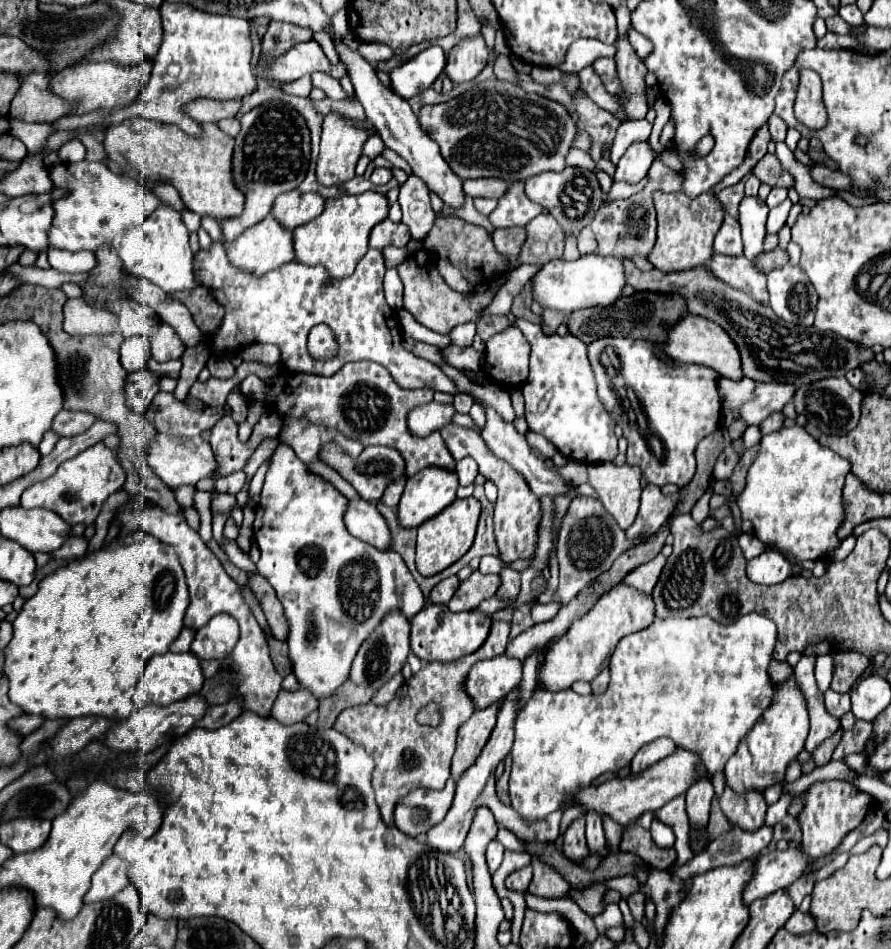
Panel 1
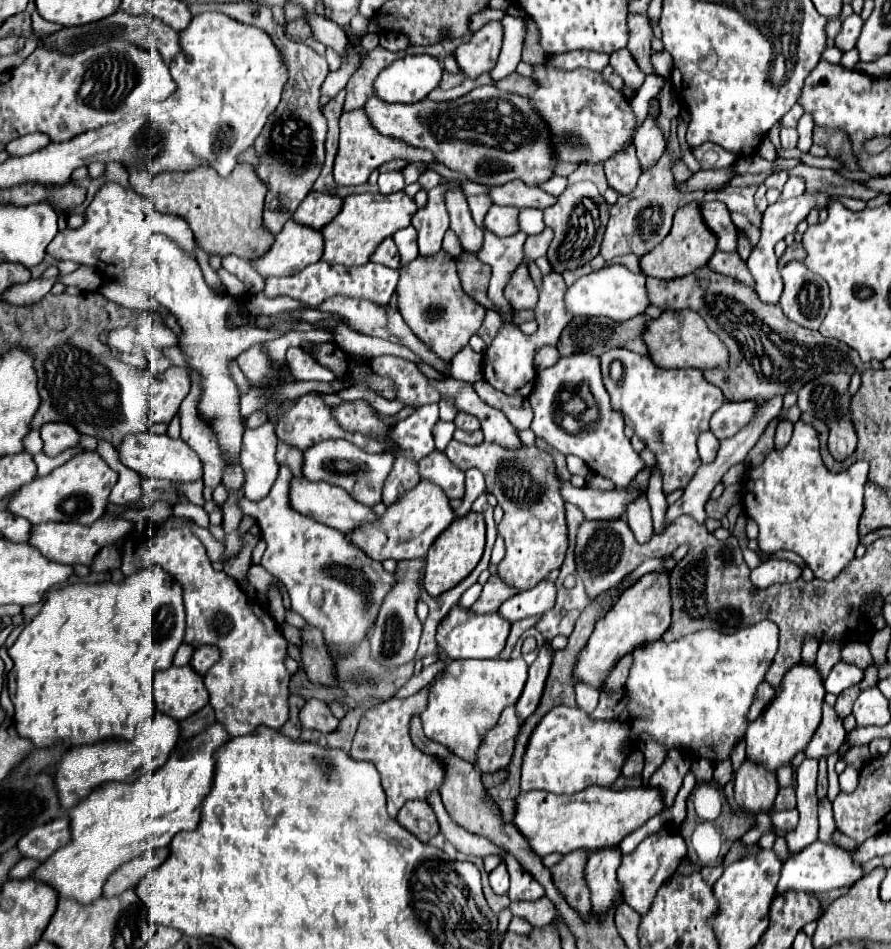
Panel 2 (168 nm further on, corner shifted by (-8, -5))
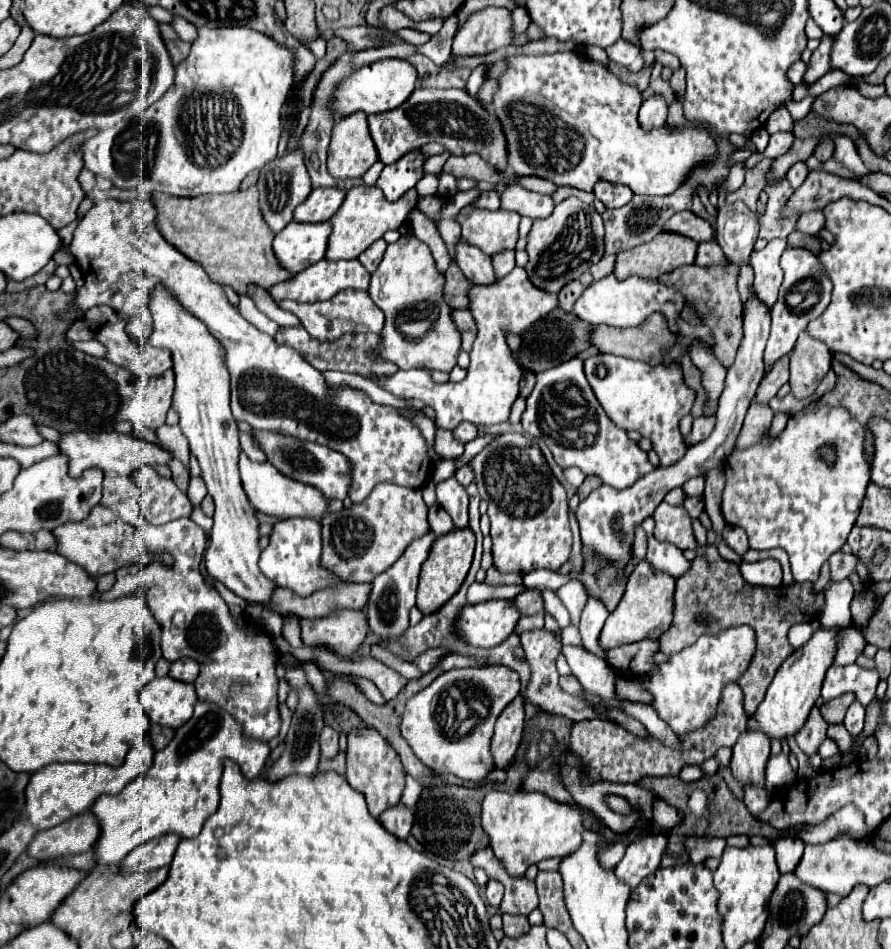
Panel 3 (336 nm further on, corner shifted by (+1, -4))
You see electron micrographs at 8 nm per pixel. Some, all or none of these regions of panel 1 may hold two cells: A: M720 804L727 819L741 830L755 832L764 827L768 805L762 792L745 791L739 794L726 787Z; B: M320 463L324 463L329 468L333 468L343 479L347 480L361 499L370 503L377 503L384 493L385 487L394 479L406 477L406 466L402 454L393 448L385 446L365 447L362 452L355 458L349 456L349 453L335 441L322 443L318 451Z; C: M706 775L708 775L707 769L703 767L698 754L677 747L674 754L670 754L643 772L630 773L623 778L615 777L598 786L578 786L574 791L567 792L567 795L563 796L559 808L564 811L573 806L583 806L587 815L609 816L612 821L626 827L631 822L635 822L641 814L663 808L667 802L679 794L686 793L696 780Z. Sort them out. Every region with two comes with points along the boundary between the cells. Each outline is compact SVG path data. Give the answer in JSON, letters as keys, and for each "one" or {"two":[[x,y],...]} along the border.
{"A":"one","B":"one","C":"one"}

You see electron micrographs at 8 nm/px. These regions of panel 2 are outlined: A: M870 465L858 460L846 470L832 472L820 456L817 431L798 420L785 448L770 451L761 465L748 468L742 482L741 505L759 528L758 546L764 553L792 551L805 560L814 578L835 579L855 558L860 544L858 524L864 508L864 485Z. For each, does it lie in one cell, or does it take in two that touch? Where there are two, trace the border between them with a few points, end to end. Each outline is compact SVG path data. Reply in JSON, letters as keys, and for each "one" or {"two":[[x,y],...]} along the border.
{"A":"one"}

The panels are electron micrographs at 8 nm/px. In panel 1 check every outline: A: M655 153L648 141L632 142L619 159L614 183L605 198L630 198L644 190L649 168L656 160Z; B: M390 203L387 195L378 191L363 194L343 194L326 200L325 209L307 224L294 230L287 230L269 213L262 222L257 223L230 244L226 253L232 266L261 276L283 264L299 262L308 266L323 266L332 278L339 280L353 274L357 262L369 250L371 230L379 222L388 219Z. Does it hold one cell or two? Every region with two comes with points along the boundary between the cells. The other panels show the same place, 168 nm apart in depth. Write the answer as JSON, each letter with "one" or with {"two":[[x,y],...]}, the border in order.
{"A":{"two":[[646,177],[634,183],[623,180],[614,181]]},"B":{"two":[[292,230],[293,245],[294,260]]}}

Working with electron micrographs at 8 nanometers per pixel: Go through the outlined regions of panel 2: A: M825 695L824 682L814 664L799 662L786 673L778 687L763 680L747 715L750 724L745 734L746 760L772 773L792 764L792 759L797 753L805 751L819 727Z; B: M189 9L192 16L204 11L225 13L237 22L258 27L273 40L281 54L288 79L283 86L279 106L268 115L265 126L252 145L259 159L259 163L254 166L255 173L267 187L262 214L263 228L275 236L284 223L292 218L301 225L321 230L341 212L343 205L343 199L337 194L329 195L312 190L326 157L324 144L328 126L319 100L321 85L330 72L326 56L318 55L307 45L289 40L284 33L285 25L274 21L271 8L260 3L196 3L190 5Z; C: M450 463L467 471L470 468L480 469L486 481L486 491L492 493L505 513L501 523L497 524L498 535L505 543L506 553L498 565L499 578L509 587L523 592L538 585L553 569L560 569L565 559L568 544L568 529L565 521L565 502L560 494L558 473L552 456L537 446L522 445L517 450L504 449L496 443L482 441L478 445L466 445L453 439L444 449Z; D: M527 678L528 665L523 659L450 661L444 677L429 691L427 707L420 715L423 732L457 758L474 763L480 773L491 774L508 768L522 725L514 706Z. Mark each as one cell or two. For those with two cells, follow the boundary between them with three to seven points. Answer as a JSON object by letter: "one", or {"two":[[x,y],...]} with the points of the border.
{"A":{"two":[[778,687],[772,699],[756,719],[750,722]]},"B":{"two":[[312,190],[298,204],[292,213],[292,217]]},"C":"one","D":{"two":[[513,706],[508,705],[500,713],[496,722],[480,739],[475,751],[474,762]]}}

